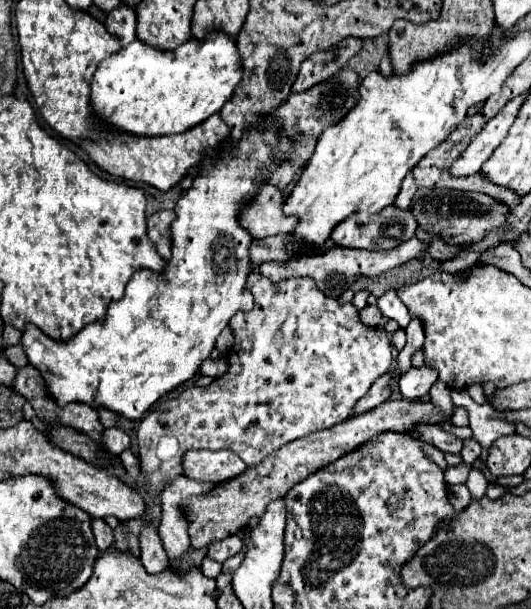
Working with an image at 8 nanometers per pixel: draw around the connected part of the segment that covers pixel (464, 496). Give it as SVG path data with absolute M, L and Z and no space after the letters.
M453 485L449 501L451 501L455 511L463 511L463 507L467 507L467 503L471 501L471 493L469 493L469 489L465 485Z

